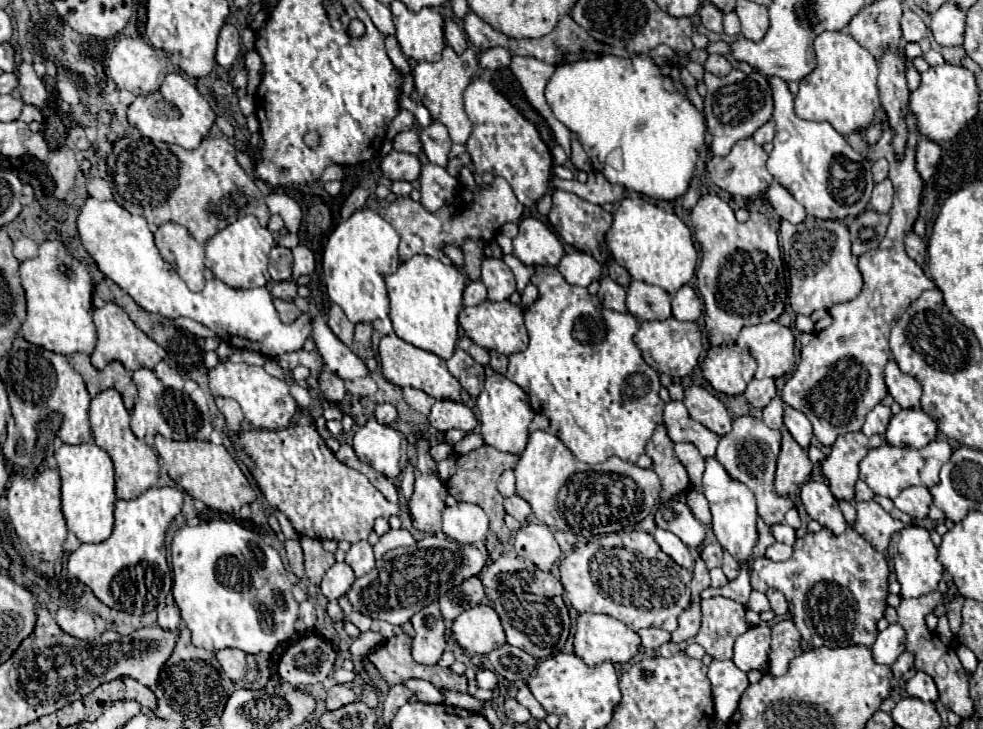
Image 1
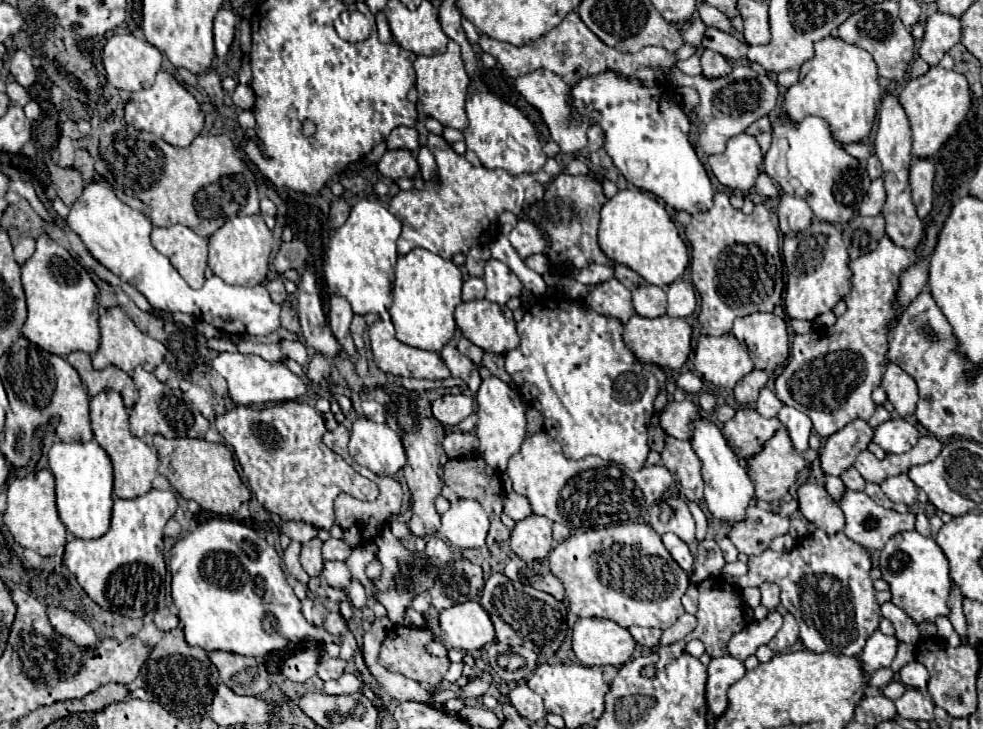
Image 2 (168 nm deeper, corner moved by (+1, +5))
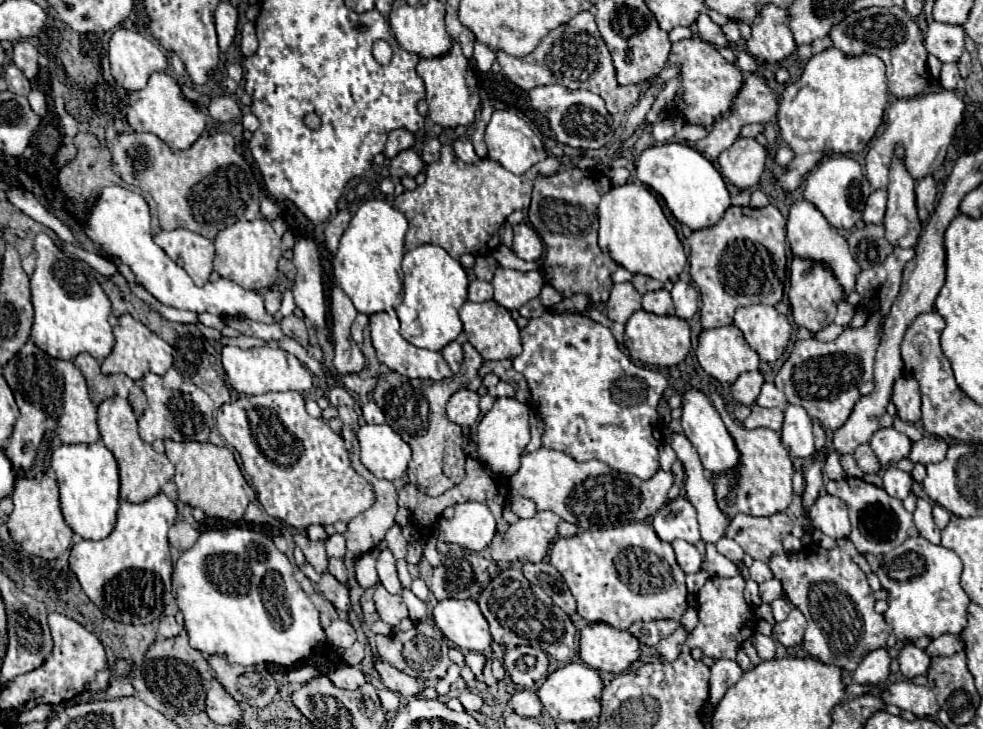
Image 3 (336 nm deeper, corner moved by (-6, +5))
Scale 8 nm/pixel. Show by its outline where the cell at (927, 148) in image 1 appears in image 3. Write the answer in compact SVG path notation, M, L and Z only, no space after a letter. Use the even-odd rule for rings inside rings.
M926 175L916 181L916 207L922 221L928 221L934 213L937 193L936 181L932 175Z

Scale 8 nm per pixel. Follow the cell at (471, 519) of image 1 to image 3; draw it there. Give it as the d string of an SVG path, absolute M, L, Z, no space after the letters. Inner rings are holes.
M466 501L456 505L454 509L456 513L452 519L438 521L434 535L440 541L456 543L470 551L484 551L496 533L496 521L488 505Z

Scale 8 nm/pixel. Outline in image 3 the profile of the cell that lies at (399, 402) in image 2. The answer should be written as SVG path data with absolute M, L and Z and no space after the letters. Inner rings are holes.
M464 343L464 363L460 373L444 381L430 381L430 379L408 379L400 373L390 373L380 377L378 387L374 389L374 401L386 415L386 423L410 445L412 461L408 465L408 479L426 495L442 495L446 489L454 487L464 477L464 451L462 443L468 439L460 425L448 421L444 413L446 399L456 393L458 389L480 389L482 381L478 377L478 369L482 365L480 353L470 345Z

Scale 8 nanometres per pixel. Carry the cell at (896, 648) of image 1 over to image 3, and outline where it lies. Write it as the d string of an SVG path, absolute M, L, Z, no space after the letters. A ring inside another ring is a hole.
M874 649L870 651L862 663L858 665L858 669L852 675L852 681L856 683L872 683L872 685L882 685L890 675L890 655L888 649Z

